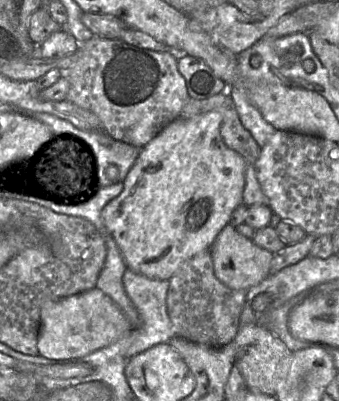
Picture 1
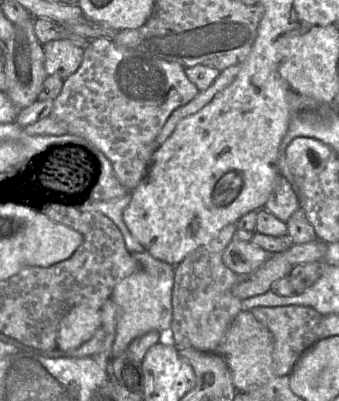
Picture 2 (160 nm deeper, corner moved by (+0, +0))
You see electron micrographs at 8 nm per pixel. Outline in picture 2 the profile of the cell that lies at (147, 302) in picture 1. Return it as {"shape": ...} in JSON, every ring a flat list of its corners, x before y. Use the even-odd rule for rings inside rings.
{"shape":[[147,251,131,252,139,269,121,280,114,288,110,299,118,309,118,323,112,344,112,357,122,354,134,339,151,330,168,335,172,320,172,289,174,266,152,257]]}

